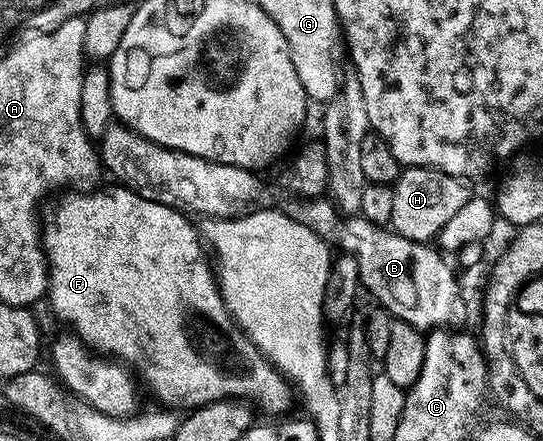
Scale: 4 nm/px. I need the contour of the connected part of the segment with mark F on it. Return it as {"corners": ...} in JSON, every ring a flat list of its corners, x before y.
{"corners":[[102,186,100,189,87,191,66,190,56,196,56,199,58,198,57,203,51,204,49,208,46,206,40,212,41,247,45,251,45,261,49,269,47,304,49,303,50,309,63,322,70,323,73,326,70,327,72,334,78,335,92,350,106,357,116,357,134,368,137,366,141,370,141,375,139,374,140,382,144,386,146,383,153,390,154,397,161,402,158,404,164,405,166,408,182,409,181,407,185,407,184,409,192,409,194,407,202,407,208,403,214,403,220,399,240,399,248,401,258,412,266,411,269,414,266,416,284,416,288,412,285,410,292,403,295,403,294,388,289,380,265,358,265,354,246,337,244,331,237,326,237,323,231,317,231,313,221,296,221,289,217,286,217,277,214,268,211,266,211,259,207,254,206,244,199,238,199,231,195,226,194,220,188,214,178,211,176,207,168,207,162,203,151,201,128,186,113,186,117,187]]}

